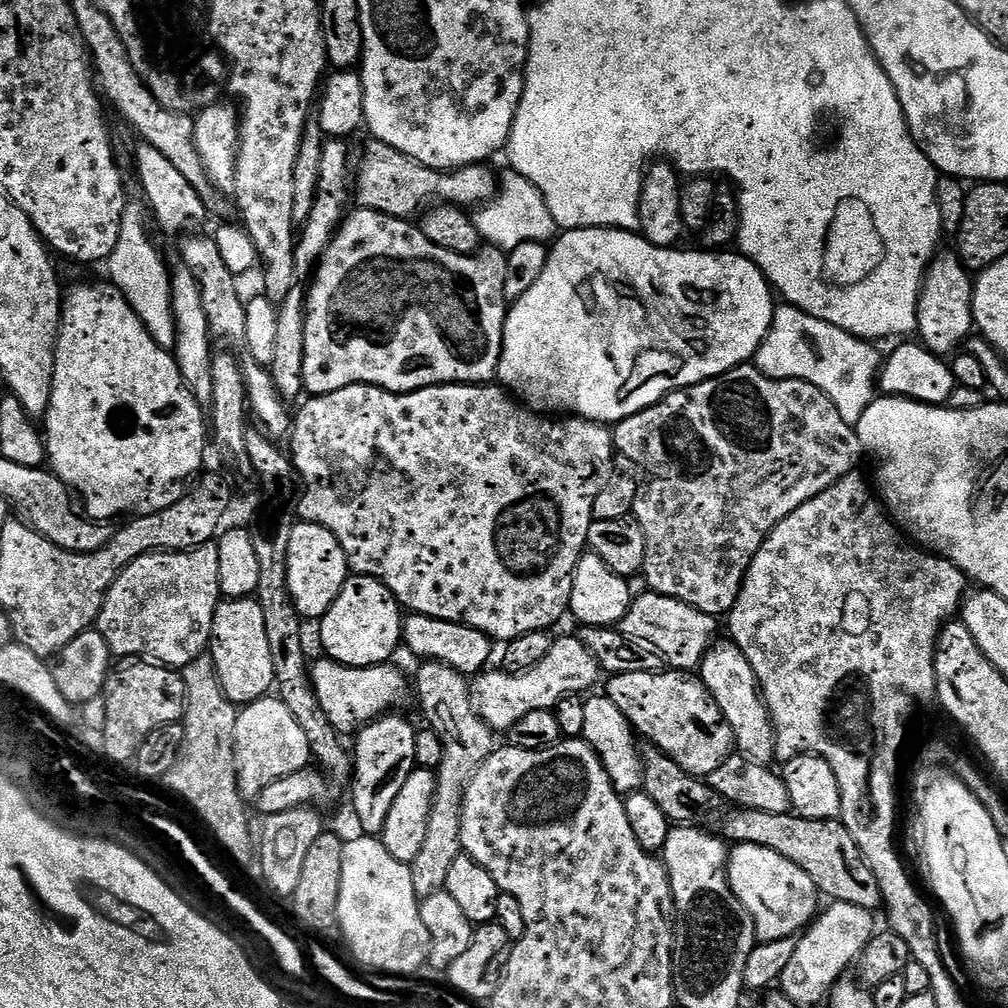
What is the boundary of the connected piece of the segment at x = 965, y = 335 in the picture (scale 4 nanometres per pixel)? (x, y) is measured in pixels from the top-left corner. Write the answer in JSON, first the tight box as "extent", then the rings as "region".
{"extent":[916,254,974,358],"region":[[[940,254],[935,257],[924,277],[924,286],[920,290],[920,313],[916,316],[919,339],[928,351],[941,358],[951,357],[957,351],[955,348],[960,343],[961,347],[974,332],[972,319],[974,280],[969,269],[965,268],[955,255],[952,256]]]}

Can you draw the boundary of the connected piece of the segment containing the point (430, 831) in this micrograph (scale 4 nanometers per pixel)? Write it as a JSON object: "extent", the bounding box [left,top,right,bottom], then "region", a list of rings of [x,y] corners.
{"extent":[410,662,498,898],"region":[[[424,662],[420,666],[416,680],[414,676],[414,692],[424,703],[424,716],[432,723],[431,731],[438,733],[444,744],[444,761],[436,772],[436,797],[432,800],[426,838],[410,865],[414,890],[423,898],[445,891],[454,858],[464,852],[464,796],[476,771],[496,751],[498,736],[480,716],[467,675],[442,663]]]}

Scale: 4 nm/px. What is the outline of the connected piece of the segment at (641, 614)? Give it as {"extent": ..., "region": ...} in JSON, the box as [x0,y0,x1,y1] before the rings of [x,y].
{"extent":[618,590,717,670],"region":[[[649,590],[642,598],[632,601],[630,610],[618,625],[618,631],[635,640],[646,642],[664,657],[672,670],[696,670],[704,661],[716,636],[717,617],[707,616],[702,610],[669,596],[659,596]]]}

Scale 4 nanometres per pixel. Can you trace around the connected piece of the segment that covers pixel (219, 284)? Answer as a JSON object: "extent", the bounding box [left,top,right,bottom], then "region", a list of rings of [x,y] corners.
{"extent":[182,238,246,345],"region":[[[190,238],[184,248],[184,260],[182,260],[183,267],[191,270],[192,277],[198,282],[200,293],[202,294],[202,310],[206,310],[206,322],[208,323],[208,330],[213,341],[224,344],[243,345],[246,338],[246,310],[244,305],[246,303],[245,297],[240,297],[240,288],[238,285],[238,278],[230,270],[230,266],[226,266],[226,258],[222,258],[222,250],[216,245],[215,239],[208,238],[208,240],[196,240],[200,238]]]}

